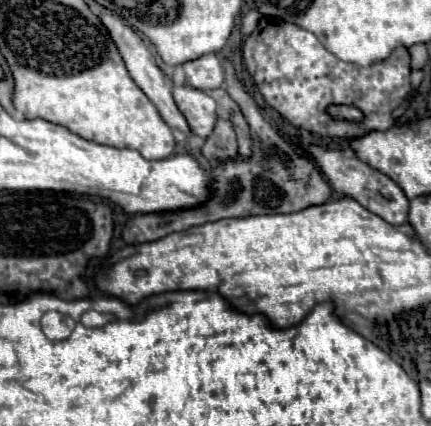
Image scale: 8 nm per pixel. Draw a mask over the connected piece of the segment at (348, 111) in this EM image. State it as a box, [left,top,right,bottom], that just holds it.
[326,105,364,123]

